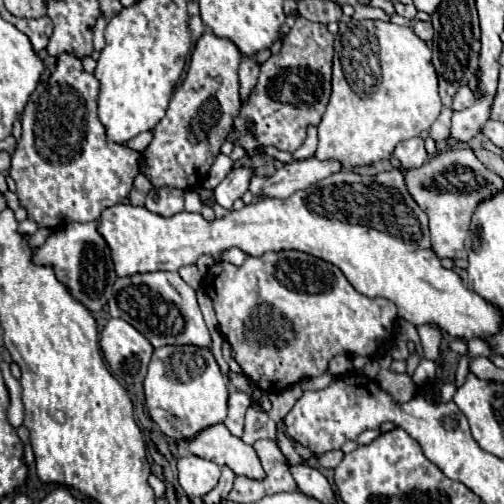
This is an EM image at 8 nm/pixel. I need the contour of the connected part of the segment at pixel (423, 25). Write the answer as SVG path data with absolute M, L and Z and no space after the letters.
M415 22L413 32L415 32L423 42L429 42L429 40L433 38L433 26L431 26L431 22Z

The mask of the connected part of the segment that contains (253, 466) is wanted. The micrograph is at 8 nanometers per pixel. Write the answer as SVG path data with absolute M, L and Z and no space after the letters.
M213 424L211 428L203 428L195 440L181 440L179 446L187 448L187 452L211 460L219 466L229 466L235 474L249 478L263 478L265 472L261 462L253 450L241 438L231 436L225 424Z

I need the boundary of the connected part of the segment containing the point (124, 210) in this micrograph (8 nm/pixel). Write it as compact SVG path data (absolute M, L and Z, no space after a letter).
M397 168L375 176L361 176L343 170L313 184L307 190L291 194L285 200L263 198L259 202L243 206L241 210L231 210L229 216L213 222L207 222L201 214L191 212L179 212L175 216L163 218L159 214L149 212L147 208L115 204L101 212L97 230L111 250L117 276L133 276L137 272L157 270L179 270L181 266L195 264L201 254L213 254L213 258L219 262L219 254L231 246L241 248L249 256L263 256L265 252L279 250L301 250L315 258L335 264L357 292L369 298L381 296L391 300L397 306L399 316L415 326L437 324L453 338L469 340L495 334L503 322L503 316L495 306L485 302L479 294L471 292L453 270L441 266L441 260L435 256L429 242L427 216L407 192L403 174Z

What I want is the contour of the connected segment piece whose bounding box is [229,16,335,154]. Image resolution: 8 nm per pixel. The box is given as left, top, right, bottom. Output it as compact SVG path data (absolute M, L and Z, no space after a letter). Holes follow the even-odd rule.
M303 16L295 18L281 52L271 56L259 74L259 82L251 92L247 104L243 104L239 118L235 120L229 140L241 142L251 152L257 146L275 146L279 150L295 152L307 136L307 126L319 126L323 112L331 96L331 58L335 36L325 24L309 22ZM247 120L255 122L255 132L247 130Z

